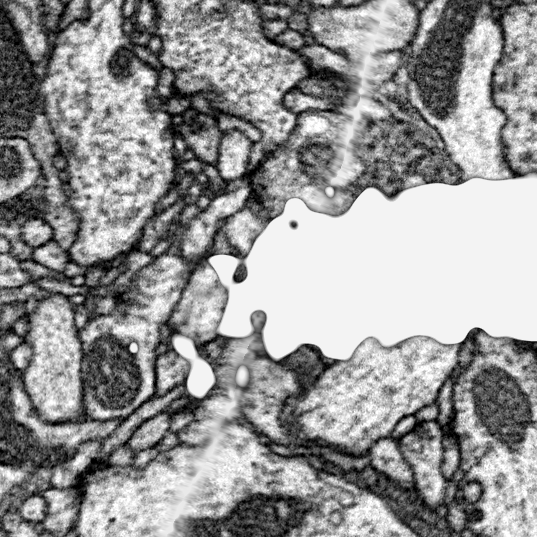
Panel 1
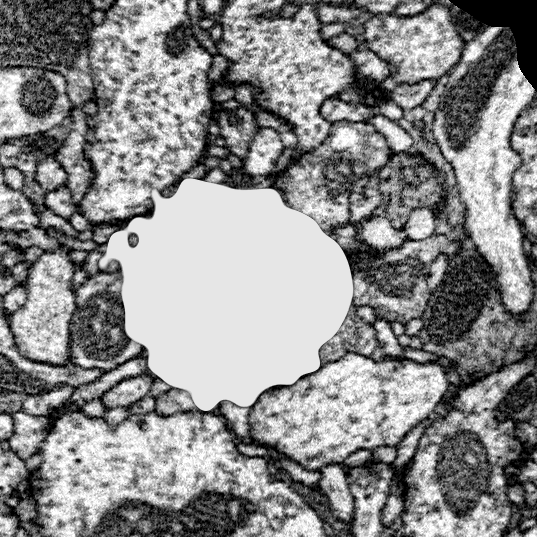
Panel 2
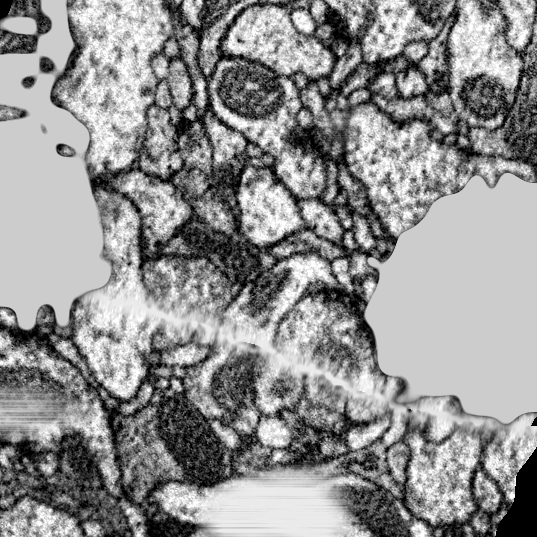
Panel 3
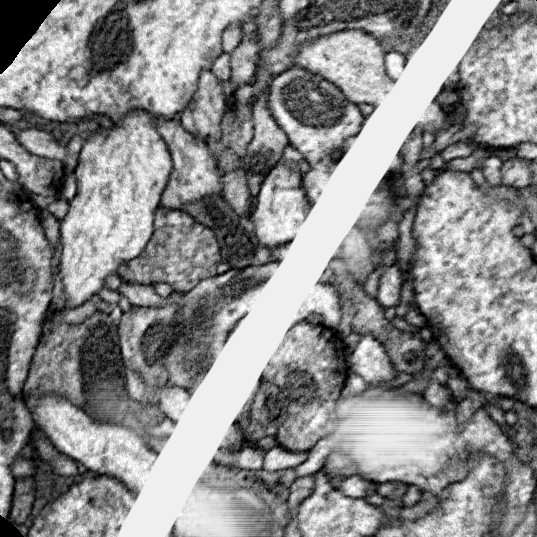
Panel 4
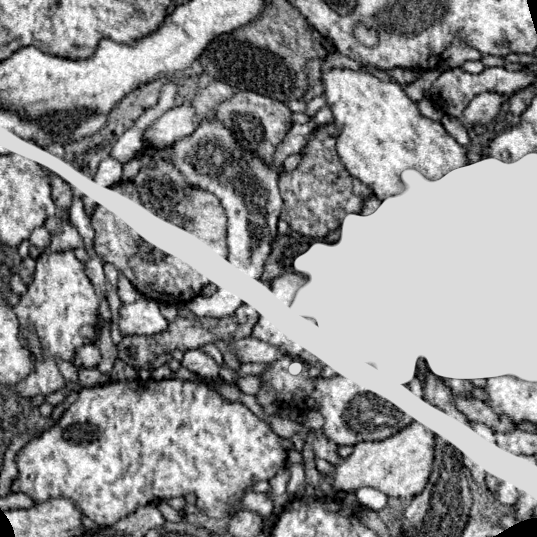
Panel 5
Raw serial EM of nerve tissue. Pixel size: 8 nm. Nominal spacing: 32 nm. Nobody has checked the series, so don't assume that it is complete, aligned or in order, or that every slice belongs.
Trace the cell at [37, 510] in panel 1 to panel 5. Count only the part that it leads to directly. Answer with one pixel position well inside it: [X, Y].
[509, 493]

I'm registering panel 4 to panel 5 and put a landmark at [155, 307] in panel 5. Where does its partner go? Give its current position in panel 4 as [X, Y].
[353, 355]

